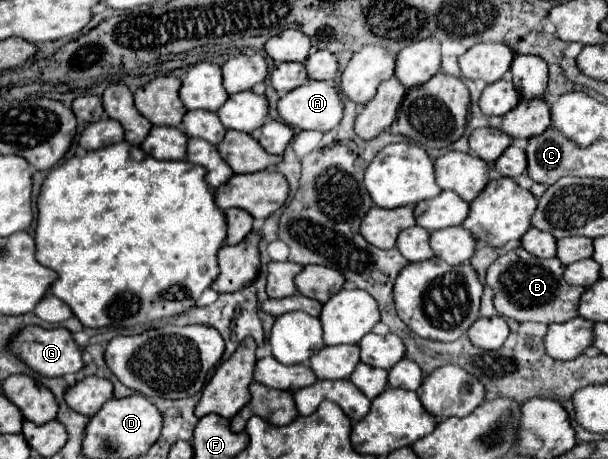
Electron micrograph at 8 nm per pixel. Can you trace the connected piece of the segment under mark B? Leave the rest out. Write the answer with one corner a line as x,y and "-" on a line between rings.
524,248
506,252
488,268
486,284
494,290
494,306
516,322
566,322
578,316
578,302
584,292
582,286
570,286
564,280
564,264
558,258
536,258

